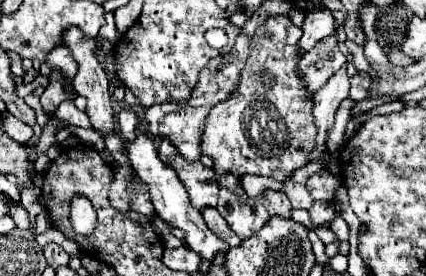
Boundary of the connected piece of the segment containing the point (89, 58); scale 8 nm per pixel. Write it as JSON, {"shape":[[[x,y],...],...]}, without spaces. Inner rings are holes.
{"shape":[[[76,28],[66,30],[64,42],[72,50],[74,60],[78,62],[78,74],[74,76],[72,86],[74,86],[76,94],[80,94],[80,96],[86,98],[86,114],[90,118],[92,130],[96,130],[102,138],[106,138],[108,134],[116,134],[118,128],[116,128],[116,116],[114,116],[114,108],[112,108],[110,92],[108,92],[108,76],[106,76],[102,64],[96,58],[96,42],[94,40],[84,40],[82,32],[78,32]]]}

